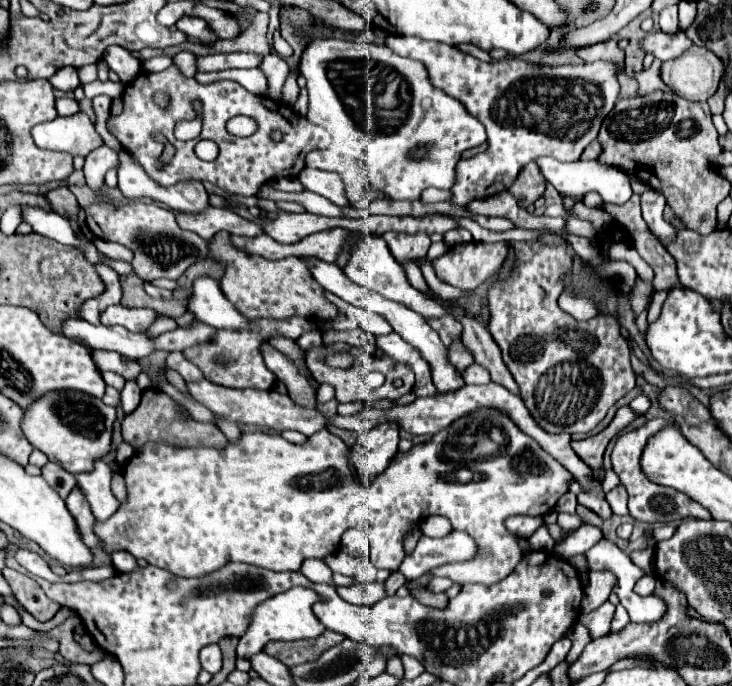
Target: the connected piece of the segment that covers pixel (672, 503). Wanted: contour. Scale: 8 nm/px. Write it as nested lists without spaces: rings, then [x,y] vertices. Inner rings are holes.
[[[656,418],[656,420],[650,420],[646,422],[644,426],[632,430],[632,432],[626,432],[622,434],[618,440],[616,440],[616,446],[612,450],[612,470],[618,474],[620,482],[626,486],[628,490],[628,510],[630,510],[630,516],[638,522],[660,522],[660,524],[666,524],[666,522],[680,522],[684,518],[698,518],[698,520],[712,520],[712,514],[700,506],[698,502],[690,500],[686,494],[670,488],[670,486],[660,486],[660,484],[654,484],[650,482],[642,468],[640,468],[640,456],[642,456],[642,450],[644,446],[648,444],[648,440],[660,432],[662,428],[666,426],[676,426],[672,420],[664,420],[664,418]]]

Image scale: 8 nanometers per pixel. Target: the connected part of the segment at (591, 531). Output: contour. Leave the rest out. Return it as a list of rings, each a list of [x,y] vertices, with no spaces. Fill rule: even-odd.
[[[586,524],[580,526],[574,534],[564,538],[554,546],[554,554],[558,554],[564,560],[570,560],[576,554],[584,554],[588,548],[592,548],[602,538],[602,530],[598,526]]]

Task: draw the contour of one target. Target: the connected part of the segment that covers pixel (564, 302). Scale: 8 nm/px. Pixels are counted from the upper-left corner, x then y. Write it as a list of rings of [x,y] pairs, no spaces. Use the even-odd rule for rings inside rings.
[[[562,292],[562,296],[558,298],[558,304],[560,304],[560,308],[564,312],[574,316],[576,320],[590,320],[590,318],[594,318],[598,314],[598,308],[592,304],[592,300],[572,296],[570,292]]]

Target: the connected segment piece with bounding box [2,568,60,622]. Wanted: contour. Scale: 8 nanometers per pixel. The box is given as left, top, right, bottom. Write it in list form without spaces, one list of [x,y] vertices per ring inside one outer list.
[[[4,568],[2,570],[2,576],[6,578],[6,582],[12,586],[14,590],[14,596],[18,598],[18,602],[40,622],[46,622],[50,620],[58,610],[60,610],[60,604],[52,602],[46,598],[44,590],[40,588],[40,584],[36,580],[32,580],[30,576],[24,576],[16,570],[10,570],[10,568]]]

